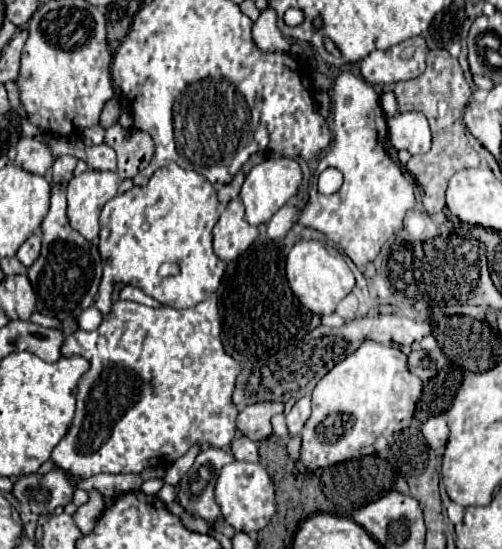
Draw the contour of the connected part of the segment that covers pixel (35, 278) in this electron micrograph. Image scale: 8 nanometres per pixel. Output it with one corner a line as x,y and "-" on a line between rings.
64,185
52,187
50,211
42,221
44,241
38,261
28,267
28,279
36,291
36,311
56,317
60,321
78,317
82,311
94,305
98,285
102,279
102,263
98,247
88,243
78,231
68,225
66,219
66,191

